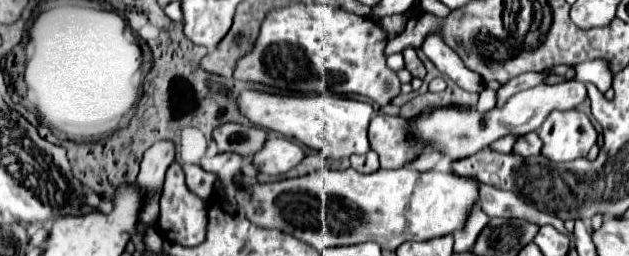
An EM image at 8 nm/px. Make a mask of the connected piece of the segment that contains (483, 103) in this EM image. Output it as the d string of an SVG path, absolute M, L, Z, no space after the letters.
M485 88L485 90L481 92L481 96L479 96L477 110L479 110L481 114L485 114L485 112L489 112L489 110L493 110L493 108L495 108L495 90Z

